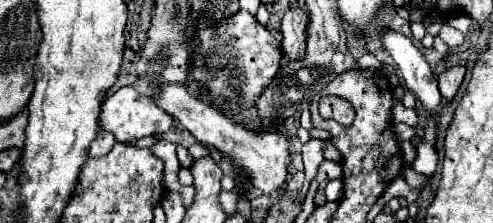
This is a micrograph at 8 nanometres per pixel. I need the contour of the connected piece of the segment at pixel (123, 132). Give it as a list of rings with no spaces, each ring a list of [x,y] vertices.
[[[124,86],[116,90],[112,96],[108,96],[102,104],[102,112],[98,116],[98,124],[102,130],[112,132],[118,142],[136,142],[144,136],[154,136],[154,134],[164,134],[172,128],[172,116],[168,116],[162,108],[154,104],[150,96],[144,96],[136,92],[132,86]]]

